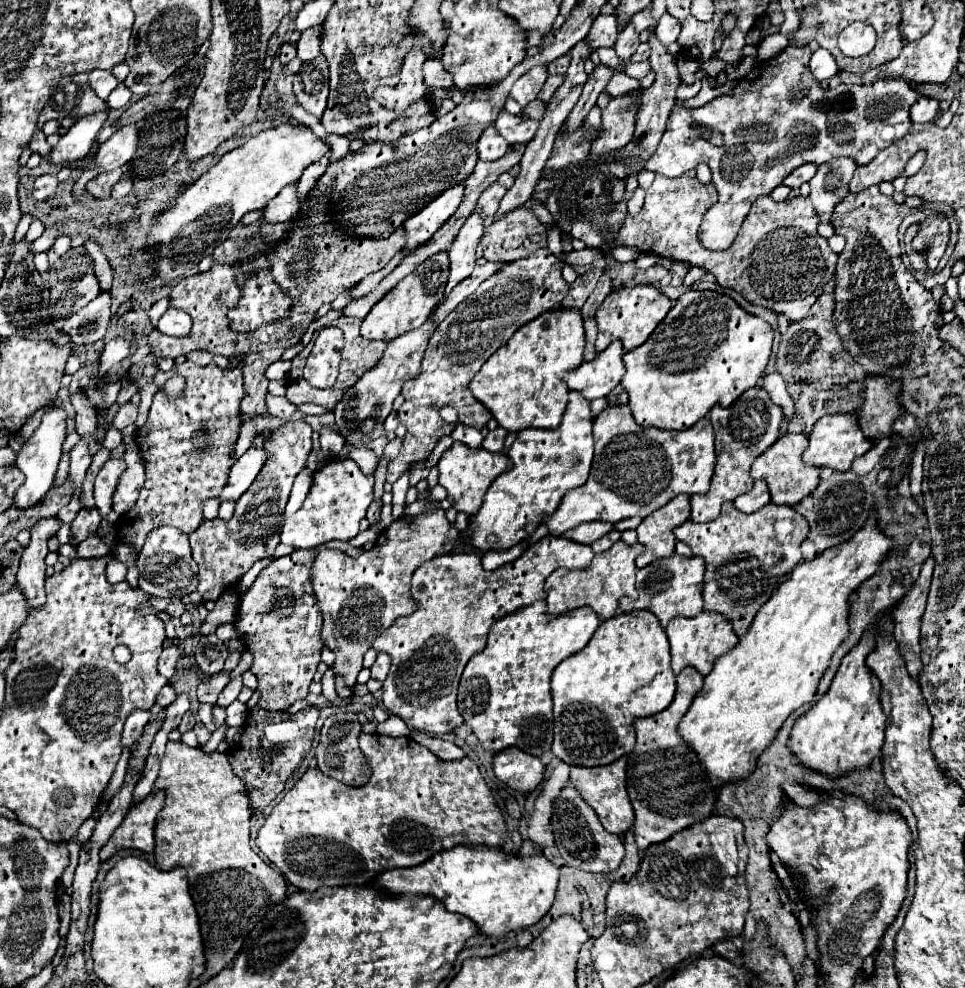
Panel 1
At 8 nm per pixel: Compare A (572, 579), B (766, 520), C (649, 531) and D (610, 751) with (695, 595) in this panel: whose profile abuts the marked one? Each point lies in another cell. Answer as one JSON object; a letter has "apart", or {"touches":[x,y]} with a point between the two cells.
{"A":{"touches":[635,584]},"B":{"touches":[703,578]},"C":{"touches":[655,560]},"D":{"touches":[655,616]}}

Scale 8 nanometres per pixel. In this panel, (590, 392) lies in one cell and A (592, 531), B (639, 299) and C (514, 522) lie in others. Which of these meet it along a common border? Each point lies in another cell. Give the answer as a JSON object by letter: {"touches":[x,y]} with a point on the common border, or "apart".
{"A":"apart","B":{"touches":[611,342]},"C":{"touches":[581,394]}}

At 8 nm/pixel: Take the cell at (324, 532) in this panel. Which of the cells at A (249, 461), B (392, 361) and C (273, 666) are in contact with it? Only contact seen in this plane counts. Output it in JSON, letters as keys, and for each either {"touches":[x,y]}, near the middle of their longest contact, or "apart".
{"A":"apart","B":{"touches":[342,459]},"C":{"touches":[305,548]}}

